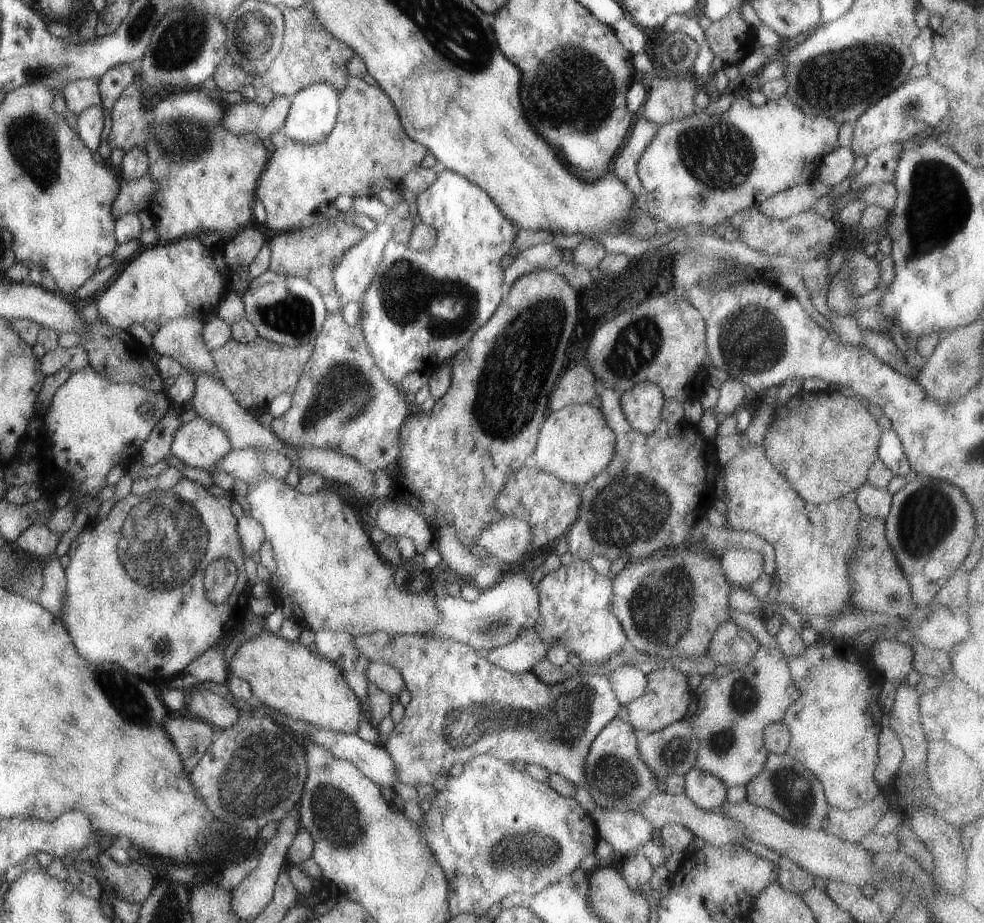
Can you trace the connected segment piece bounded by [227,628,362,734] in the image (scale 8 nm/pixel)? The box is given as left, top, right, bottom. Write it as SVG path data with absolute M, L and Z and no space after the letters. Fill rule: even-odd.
M262 628L257 635L245 640L236 648L229 663L227 663L227 674L245 680L250 688L252 702L261 703L285 717L303 720L308 725L343 732L343 734L356 734L358 732L359 714L361 714L362 709L358 699L344 682L342 672L333 662L321 657L316 652L311 652L309 648L301 645L297 640L284 640L276 636L275 632L272 633Z

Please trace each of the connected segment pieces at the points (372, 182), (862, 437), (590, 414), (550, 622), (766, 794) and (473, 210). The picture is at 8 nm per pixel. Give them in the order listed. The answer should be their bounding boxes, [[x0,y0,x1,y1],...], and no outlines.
[[254,77,425,233],[762,390,882,504],[531,403,616,488],[532,558,626,668],[745,753,829,831],[357,168,519,385]]

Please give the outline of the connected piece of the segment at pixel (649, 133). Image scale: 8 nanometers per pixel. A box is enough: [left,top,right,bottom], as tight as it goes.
[611,116,659,201]

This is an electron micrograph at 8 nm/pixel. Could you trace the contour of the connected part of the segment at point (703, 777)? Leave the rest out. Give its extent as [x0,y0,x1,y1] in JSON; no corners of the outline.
[683,768,727,812]

